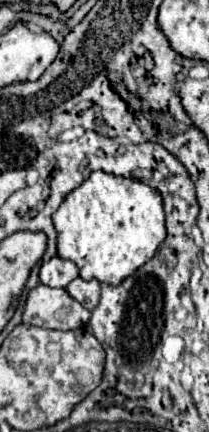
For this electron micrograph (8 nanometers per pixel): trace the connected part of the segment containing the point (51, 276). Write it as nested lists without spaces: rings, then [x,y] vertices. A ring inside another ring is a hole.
[[[53,256],[49,262],[43,262],[39,270],[41,284],[51,288],[67,288],[69,282],[73,282],[77,276],[79,268],[71,260],[63,260],[59,256]]]

